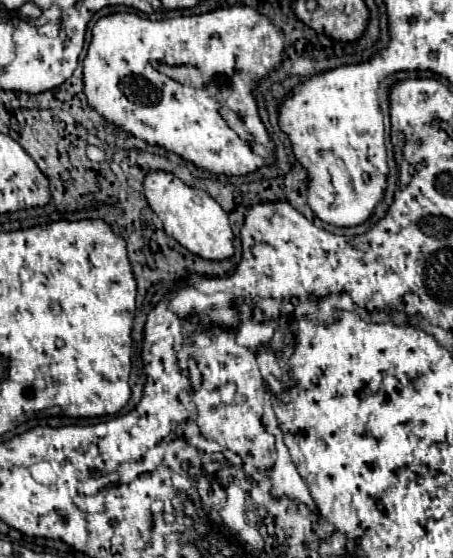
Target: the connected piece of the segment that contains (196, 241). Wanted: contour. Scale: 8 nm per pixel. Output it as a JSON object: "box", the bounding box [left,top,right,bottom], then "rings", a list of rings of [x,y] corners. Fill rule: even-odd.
{"box":[144,170,234,260],"rings":[[[152,170],[144,178],[144,194],[150,208],[164,222],[166,234],[176,238],[192,254],[198,254],[206,260],[224,260],[234,254],[234,234],[228,222],[228,214],[206,190],[184,184],[172,172]]]}

